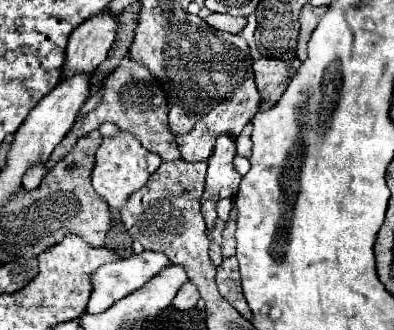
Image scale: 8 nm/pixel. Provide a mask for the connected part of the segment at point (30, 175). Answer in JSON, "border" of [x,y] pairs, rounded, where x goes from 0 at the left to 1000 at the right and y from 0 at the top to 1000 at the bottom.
{"border":[[[107,497],[76,509],[76,521],[66,521],[66,533],[56,539],[56,576],[71,582],[71,576],[96,570],[96,558],[102,558],[107,539],[112,539],[112,527],[117,527],[117,521],[107,521]]]}

